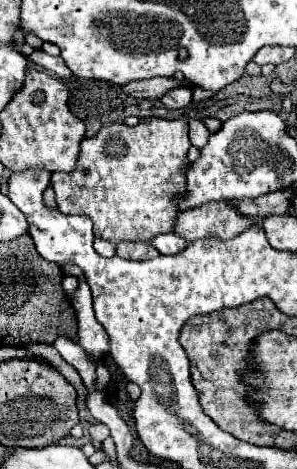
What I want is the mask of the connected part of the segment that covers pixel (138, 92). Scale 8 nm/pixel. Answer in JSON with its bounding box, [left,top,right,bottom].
[122,77,190,99]

